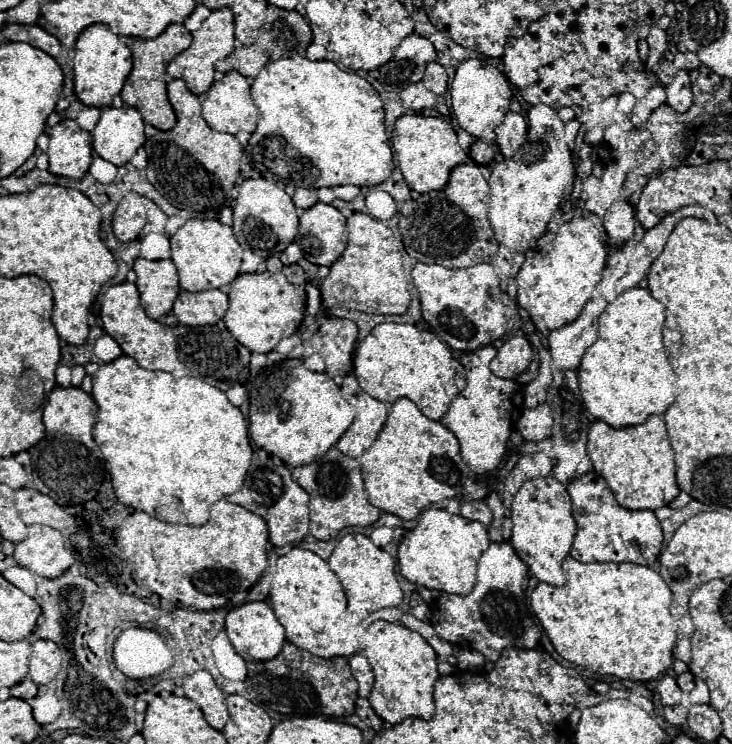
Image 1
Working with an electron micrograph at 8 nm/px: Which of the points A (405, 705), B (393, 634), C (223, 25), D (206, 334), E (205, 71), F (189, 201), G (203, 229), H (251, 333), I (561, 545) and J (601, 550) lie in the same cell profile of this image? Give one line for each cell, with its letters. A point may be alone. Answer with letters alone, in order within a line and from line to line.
A B
C E
D
F
G
H
I
J

